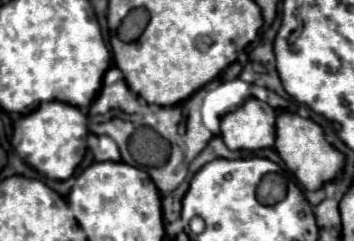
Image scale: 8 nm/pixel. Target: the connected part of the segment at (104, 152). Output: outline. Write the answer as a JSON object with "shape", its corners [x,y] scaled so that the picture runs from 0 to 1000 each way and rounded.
{"shape":[[[305,560],[282,568],[277,618],[266,618],[266,660],[271,668],[339,668],[339,627],[333,627],[328,593],[316,577],[305,577]]]}

